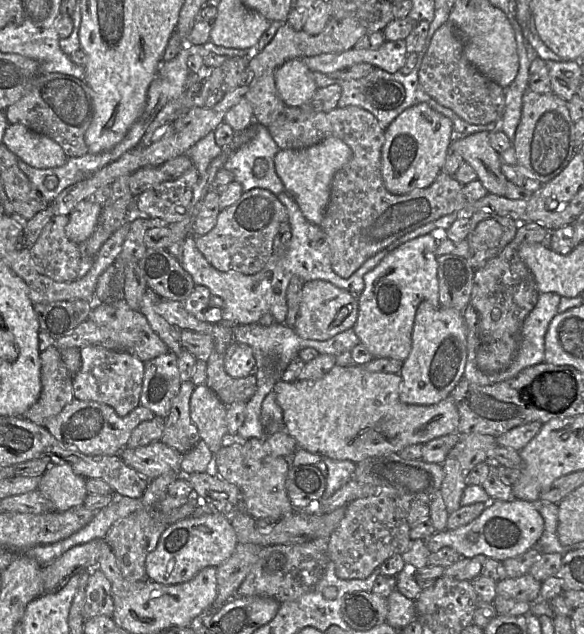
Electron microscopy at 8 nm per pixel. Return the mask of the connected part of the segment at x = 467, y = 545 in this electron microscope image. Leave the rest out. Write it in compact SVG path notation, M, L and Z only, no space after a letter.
M520 499L490 501L489 504L485 504L485 510L481 515L469 524L454 530L435 532L425 540L425 543L430 552L451 547L462 558L484 555L502 563L534 547L544 532L544 526L544 519L539 514L535 503Z

